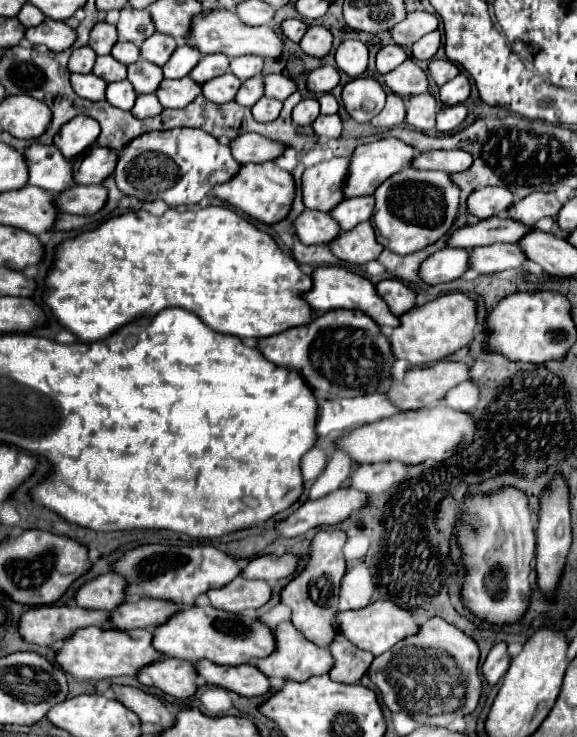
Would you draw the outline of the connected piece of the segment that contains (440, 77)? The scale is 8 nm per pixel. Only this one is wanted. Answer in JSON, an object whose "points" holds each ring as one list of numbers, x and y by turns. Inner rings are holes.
{"points":[[433,59,431,63,429,63,429,73,431,73,431,77,435,79,435,83,441,87,441,85,445,85,447,81,451,81,453,77,457,77,459,75,459,69,457,69,457,65,455,63,451,63,451,61,439,61,439,59]]}

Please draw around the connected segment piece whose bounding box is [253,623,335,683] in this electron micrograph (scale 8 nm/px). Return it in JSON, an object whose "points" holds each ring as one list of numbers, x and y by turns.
{"points":[[281,623,275,627,275,639,279,643,275,655,269,655,267,659,255,659,253,663,259,667,259,671,263,671,269,679,283,679,283,681,305,681,313,675,323,675,329,673,335,665,329,649,321,649,315,643,311,643,309,639,305,639,305,635,301,631,297,631,293,627,293,623]]}

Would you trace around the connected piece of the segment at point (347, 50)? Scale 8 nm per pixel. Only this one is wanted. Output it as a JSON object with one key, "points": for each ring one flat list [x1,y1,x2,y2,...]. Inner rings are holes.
{"points":[[343,41,335,51,337,67,345,71,349,77,361,77,367,71,367,45,361,41]]}

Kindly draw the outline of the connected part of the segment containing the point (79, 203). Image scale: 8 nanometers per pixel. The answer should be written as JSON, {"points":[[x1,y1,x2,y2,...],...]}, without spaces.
{"points":[[75,185,57,197,57,207,75,215,95,215,105,203,107,189,103,185]]}

